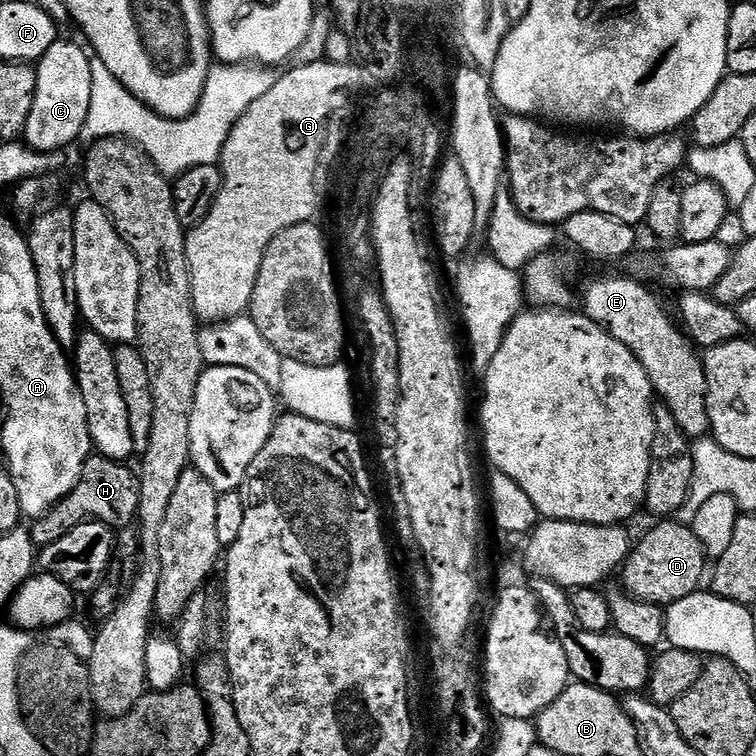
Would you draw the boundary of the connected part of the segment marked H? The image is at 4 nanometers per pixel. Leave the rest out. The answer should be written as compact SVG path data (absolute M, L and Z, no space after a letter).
M99 454L89 456L82 466L78 486L74 486L74 490L70 490L70 494L66 494L66 498L62 498L49 512L31 521L32 543L37 549L45 548L50 542L58 542L58 538L80 524L99 522L116 530L131 525L140 510L140 482L137 473L128 467L127 463L108 460Z

